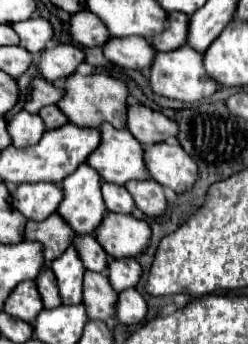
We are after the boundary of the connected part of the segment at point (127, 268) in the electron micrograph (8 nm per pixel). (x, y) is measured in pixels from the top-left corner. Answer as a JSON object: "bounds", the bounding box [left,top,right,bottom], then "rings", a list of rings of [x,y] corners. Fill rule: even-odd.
{"bounds":[108,259,142,293],"rings":[[[110,259],[108,261],[108,279],[110,285],[120,293],[128,287],[134,287],[142,275],[142,267],[136,259]]]}

